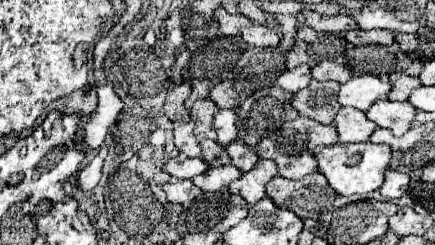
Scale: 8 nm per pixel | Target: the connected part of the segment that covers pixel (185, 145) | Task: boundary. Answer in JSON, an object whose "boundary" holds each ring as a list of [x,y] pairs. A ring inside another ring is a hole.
{"boundary":[[[194,122],[176,124],[174,126],[174,144],[186,156],[200,156],[200,146],[198,146],[192,130],[194,130]]]}

